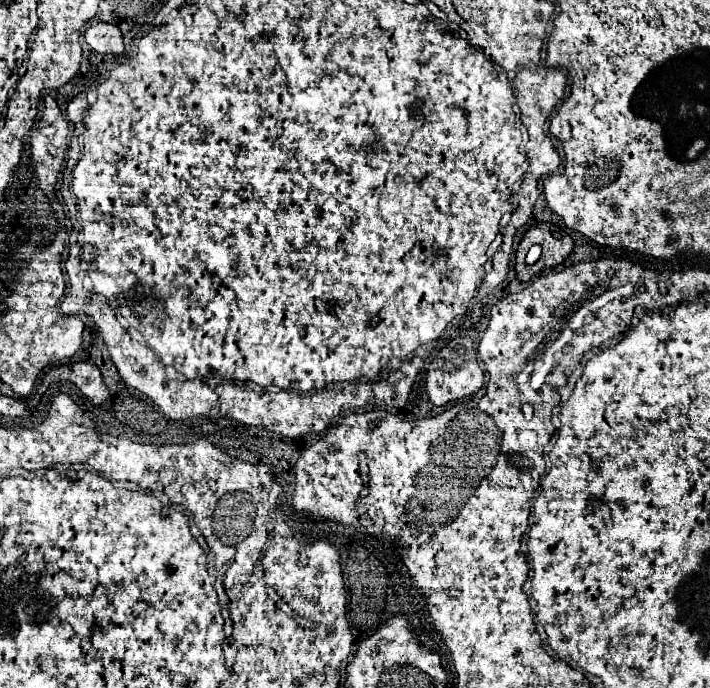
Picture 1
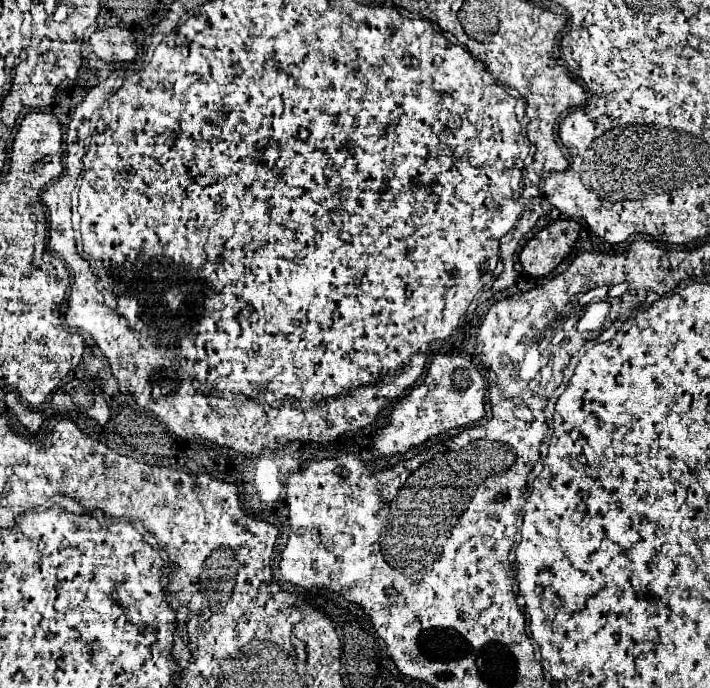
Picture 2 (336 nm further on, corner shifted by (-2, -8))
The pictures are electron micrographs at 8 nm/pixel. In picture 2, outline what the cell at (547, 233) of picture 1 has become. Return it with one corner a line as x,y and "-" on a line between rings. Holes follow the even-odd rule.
556,220
540,230
520,252
524,270
534,276
548,276
562,258
570,252
580,232
580,224
574,220

